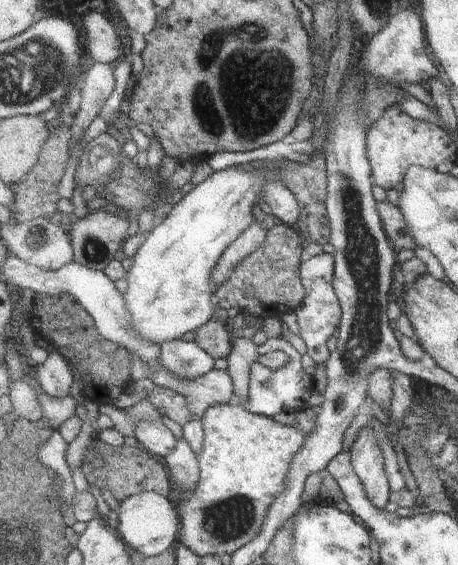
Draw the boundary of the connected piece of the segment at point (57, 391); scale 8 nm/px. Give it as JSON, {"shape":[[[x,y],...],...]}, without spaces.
{"shape":[[[54,350],[42,365],[34,366],[32,373],[43,390],[56,398],[68,398],[76,384],[69,360],[57,350]]]}

